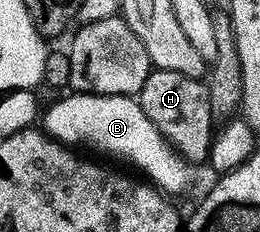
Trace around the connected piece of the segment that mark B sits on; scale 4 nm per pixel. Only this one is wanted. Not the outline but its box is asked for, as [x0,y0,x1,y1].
[41,92,191,195]

